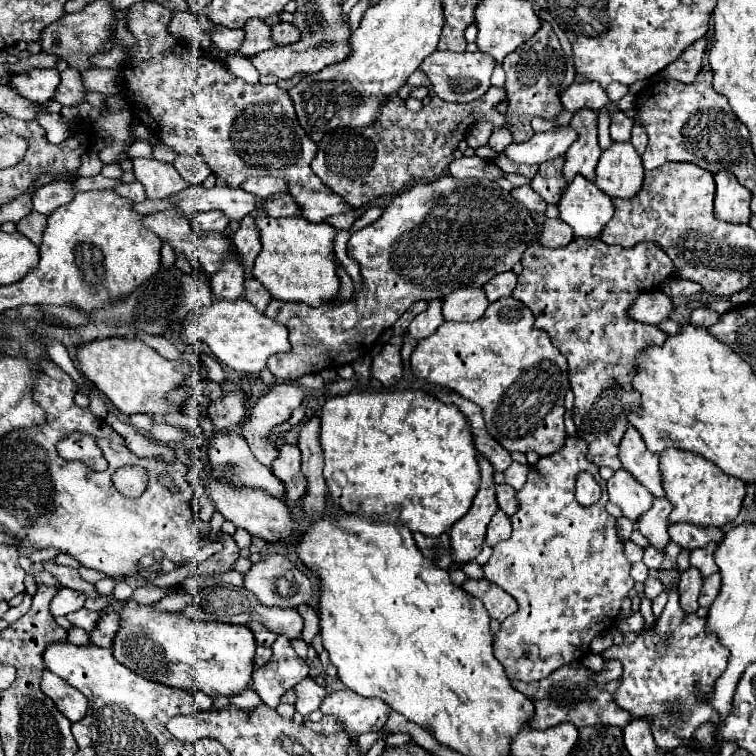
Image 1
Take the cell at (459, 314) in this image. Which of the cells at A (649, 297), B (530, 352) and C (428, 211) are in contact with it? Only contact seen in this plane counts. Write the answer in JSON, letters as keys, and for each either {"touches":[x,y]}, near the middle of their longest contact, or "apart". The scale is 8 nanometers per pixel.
{"A":"apart","B":{"touches":[470,321]},"C":{"touches":[460,288]}}

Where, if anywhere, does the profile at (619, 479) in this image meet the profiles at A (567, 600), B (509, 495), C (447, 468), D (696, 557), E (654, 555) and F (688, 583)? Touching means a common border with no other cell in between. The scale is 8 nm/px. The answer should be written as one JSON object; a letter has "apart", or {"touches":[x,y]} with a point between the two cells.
{"A":{"touches":[606,490]},"B":"apart","C":"apart","D":"apart","E":"apart","F":"apart"}

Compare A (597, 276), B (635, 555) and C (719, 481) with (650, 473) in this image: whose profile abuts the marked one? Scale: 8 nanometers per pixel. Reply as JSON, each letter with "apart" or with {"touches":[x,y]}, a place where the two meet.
{"A":{"touches":[618,446]},"B":"apart","C":{"touches":[661,475]}}

